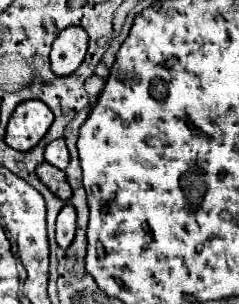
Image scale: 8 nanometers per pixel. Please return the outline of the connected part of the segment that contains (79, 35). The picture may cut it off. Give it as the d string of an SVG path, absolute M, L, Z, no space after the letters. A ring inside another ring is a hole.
M70 25L64 31L60 31L50 51L52 71L56 75L70 75L72 71L76 71L86 55L86 47L88 47L88 35L82 27Z

